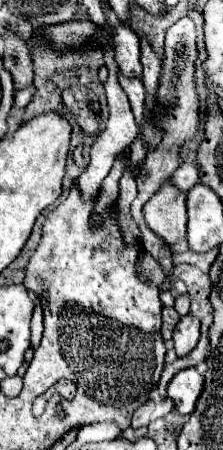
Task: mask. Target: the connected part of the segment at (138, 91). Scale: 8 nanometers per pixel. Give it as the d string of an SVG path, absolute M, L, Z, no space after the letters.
M118 74L118 82L122 86L122 90L126 92L128 100L130 100L130 106L132 106L132 112L134 112L134 118L138 128L142 124L142 116L144 116L144 98L146 98L146 90L144 90L144 84L140 78L126 78L122 74Z

